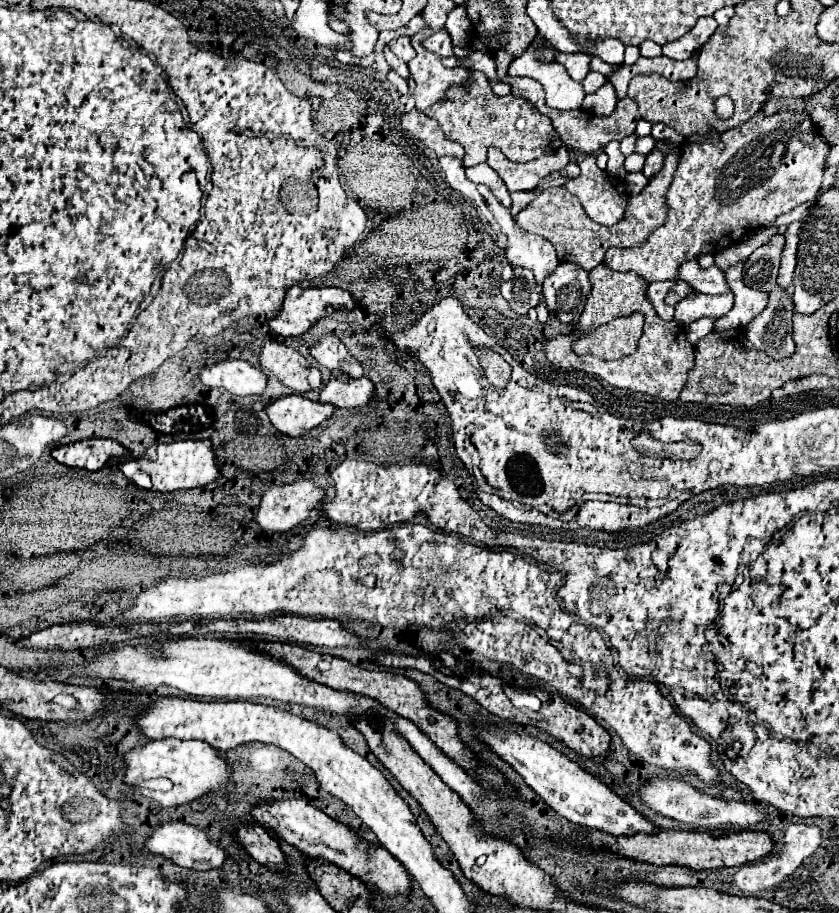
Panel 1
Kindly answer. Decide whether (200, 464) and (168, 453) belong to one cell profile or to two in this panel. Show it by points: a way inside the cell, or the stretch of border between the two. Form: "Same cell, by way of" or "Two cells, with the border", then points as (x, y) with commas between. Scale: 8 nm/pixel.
Same cell, by way of (185, 455)

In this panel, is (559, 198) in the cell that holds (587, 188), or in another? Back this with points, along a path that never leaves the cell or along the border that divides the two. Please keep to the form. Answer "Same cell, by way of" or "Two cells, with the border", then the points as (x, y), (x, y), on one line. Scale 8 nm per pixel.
Two cells, with the border (565, 186), (568, 192), (577, 196), (586, 214), (602, 226), (615, 226), (624, 217), (631, 195)

